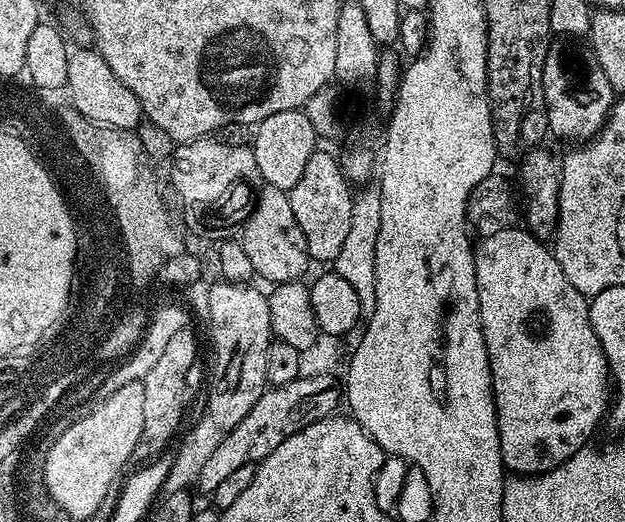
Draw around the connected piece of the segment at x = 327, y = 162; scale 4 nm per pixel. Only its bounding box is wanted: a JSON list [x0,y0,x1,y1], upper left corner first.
[288,150,355,262]

